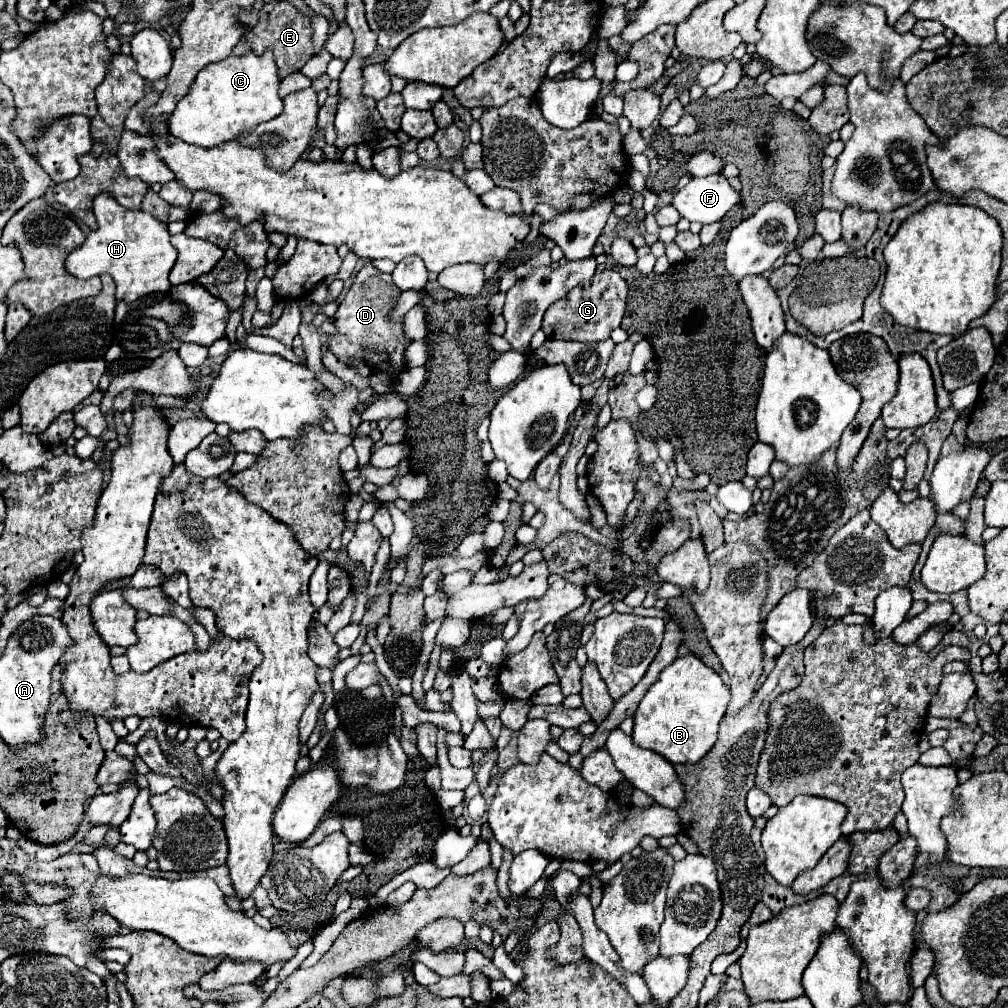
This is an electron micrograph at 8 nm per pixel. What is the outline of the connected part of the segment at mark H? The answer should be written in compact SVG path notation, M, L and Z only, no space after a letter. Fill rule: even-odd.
M112 194L94 198L94 216L98 228L86 236L86 242L74 248L66 258L66 272L76 278L110 274L116 282L116 300L134 302L152 292L168 292L168 274L176 262L176 248L170 244L168 226L144 210L128 210Z

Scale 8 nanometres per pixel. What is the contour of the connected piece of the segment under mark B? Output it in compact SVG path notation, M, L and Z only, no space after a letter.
M694 654L676 658L642 698L634 714L632 742L660 754L670 764L698 764L716 742L718 724L730 698L732 692L722 678Z

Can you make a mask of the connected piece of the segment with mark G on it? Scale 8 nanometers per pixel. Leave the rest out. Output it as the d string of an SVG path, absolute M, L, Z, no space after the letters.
M614 270L596 272L590 282L582 282L576 288L572 288L566 298L554 302L542 322L542 332L546 338L558 338L558 340L578 340L578 342L600 342L610 336L614 328L620 326L620 320L626 312L626 298L628 298L628 286Z

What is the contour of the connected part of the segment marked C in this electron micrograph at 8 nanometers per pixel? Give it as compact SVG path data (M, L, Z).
M266 50L262 56L248 52L246 56L228 56L202 68L190 84L188 94L176 104L168 116L168 134L202 148L238 138L256 124L268 122L282 112L282 98L278 96L280 78L276 74L274 56Z

